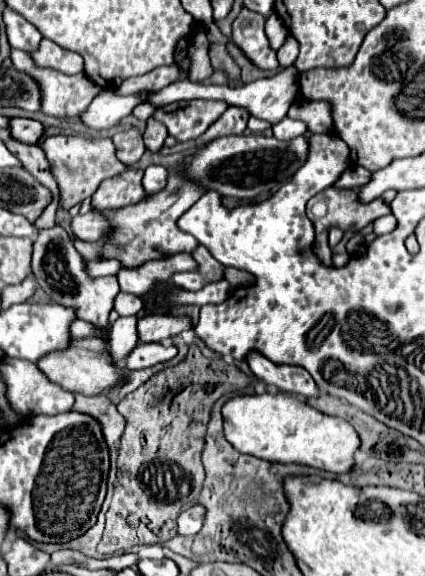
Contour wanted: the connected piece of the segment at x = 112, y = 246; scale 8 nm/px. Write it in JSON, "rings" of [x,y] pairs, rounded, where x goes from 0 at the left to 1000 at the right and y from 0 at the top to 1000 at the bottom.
{"rings":[[[409,293],[409,300],[395,304],[395,321],[376,335],[353,339],[329,356],[306,356],[282,366],[240,366],[264,380],[273,394],[273,401],[254,411],[254,422],[245,429],[245,446],[249,450],[273,446],[287,453],[292,464],[320,464],[320,460],[334,460],[339,453],[376,450],[391,439],[395,443],[409,443],[424,436],[447,439],[466,425],[466,418],[428,405],[414,394],[414,384],[471,345],[475,335],[480,328],[456,328],[456,321],[447,321],[447,314],[428,314],[428,307],[419,307],[419,293]]]}

